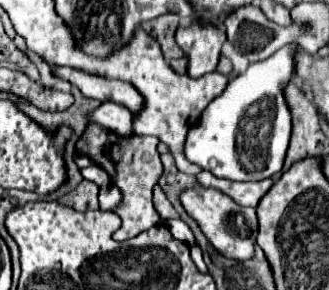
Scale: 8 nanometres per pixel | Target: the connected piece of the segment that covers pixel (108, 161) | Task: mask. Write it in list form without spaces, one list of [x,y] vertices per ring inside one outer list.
[[[88,126],[86,128],[86,156],[92,158],[100,168],[114,168],[112,180],[122,192],[122,204],[116,210],[118,216],[122,218],[120,230],[114,232],[114,240],[128,240],[138,236],[140,232],[162,224],[160,214],[156,212],[152,204],[152,188],[158,184],[160,176],[164,174],[164,166],[160,162],[160,156],[156,152],[158,138],[152,136],[116,136],[104,128]]]

